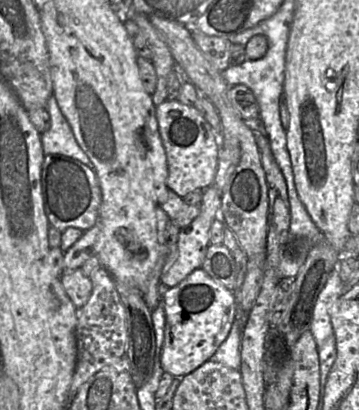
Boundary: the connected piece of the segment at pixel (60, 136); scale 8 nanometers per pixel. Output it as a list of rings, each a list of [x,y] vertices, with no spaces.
[[[53,94],[49,97],[46,108],[50,116],[50,125],[49,128],[41,134],[44,155],[64,155],[93,168],[90,159],[77,143],[72,129],[60,111]]]

